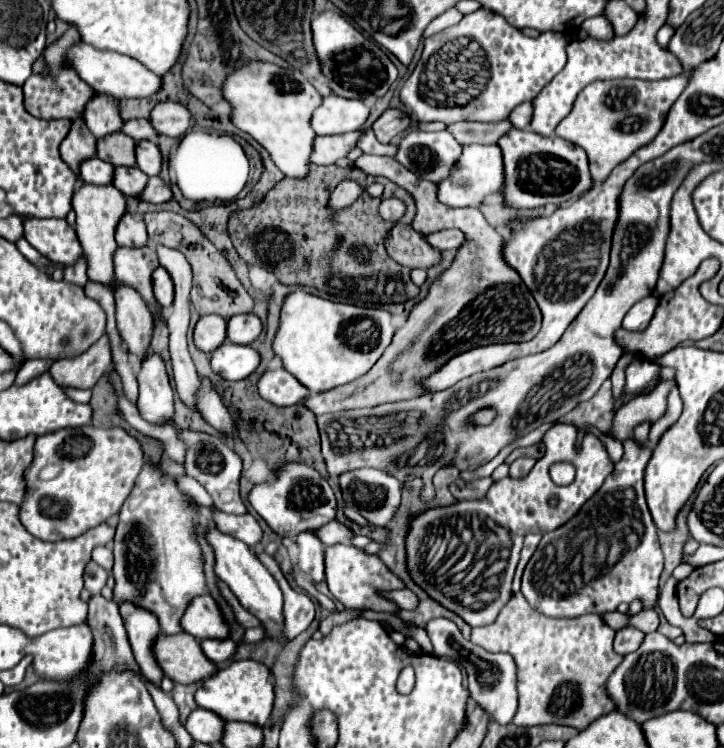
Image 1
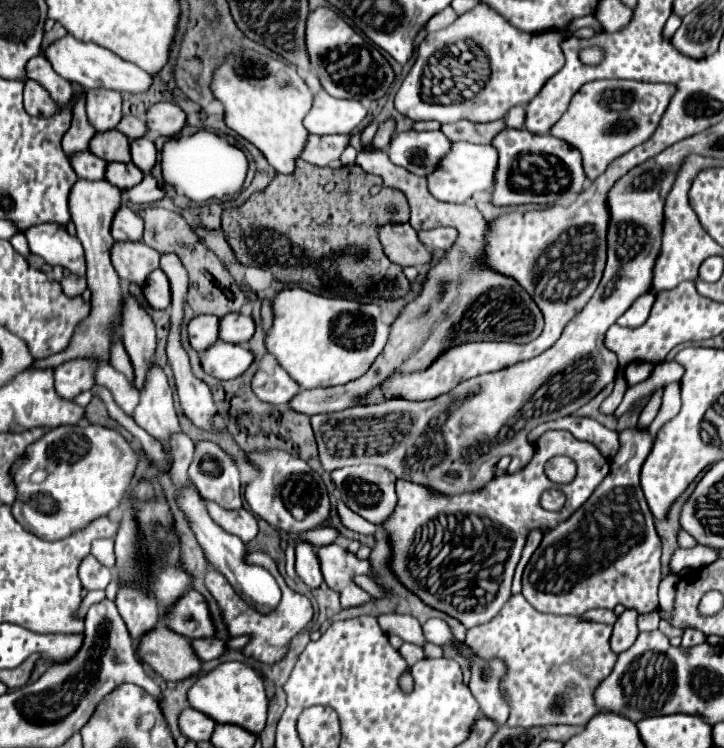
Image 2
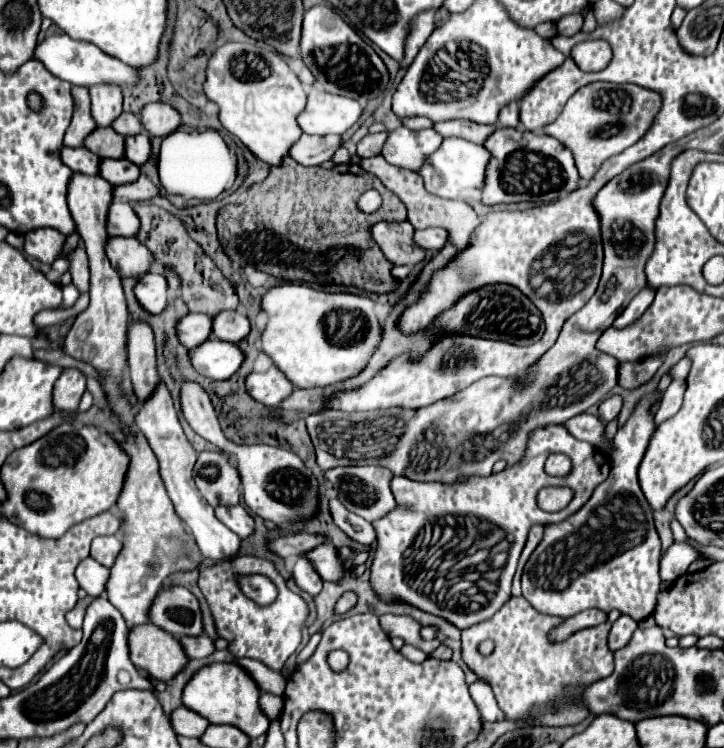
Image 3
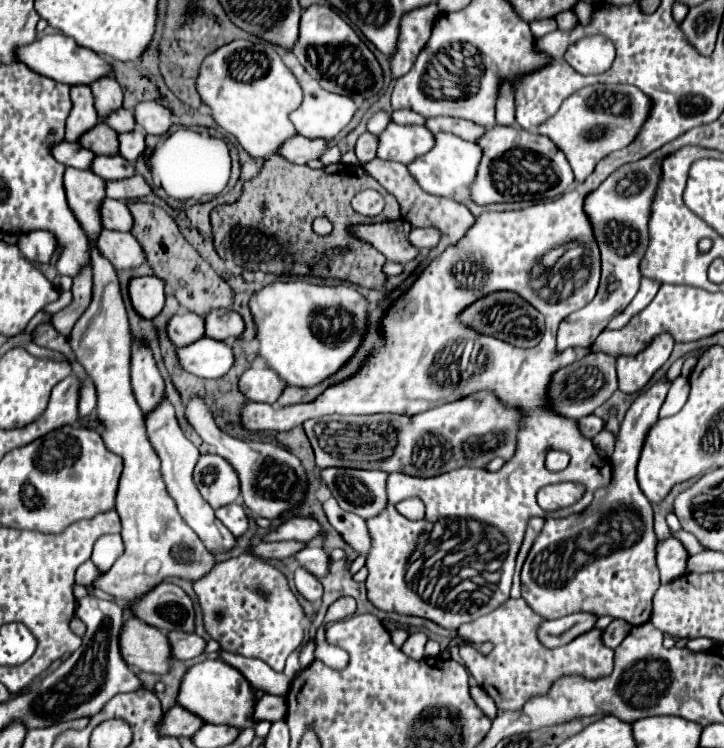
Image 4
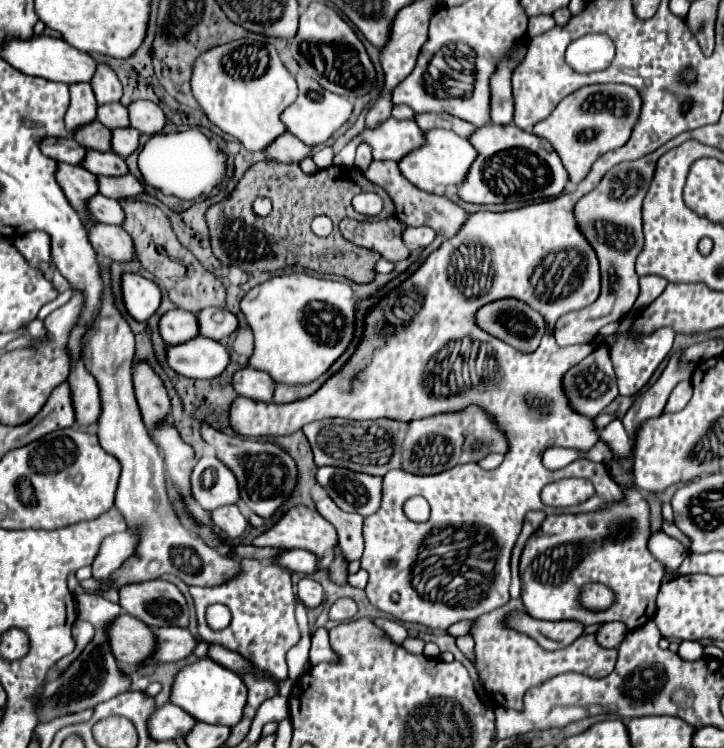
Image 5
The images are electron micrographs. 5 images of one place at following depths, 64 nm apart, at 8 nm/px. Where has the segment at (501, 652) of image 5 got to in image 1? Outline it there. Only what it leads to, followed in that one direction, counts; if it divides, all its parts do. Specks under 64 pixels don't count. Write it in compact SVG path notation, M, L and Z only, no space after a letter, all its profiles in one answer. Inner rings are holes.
M522 592L518 594L512 594L512 598L508 600L508 604L502 608L502 612L498 614L496 622L490 624L490 626L480 626L480 628L472 628L472 644L476 646L482 646L484 650L488 652L510 652L516 660L516 666L518 666L518 700L520 700L520 706L518 706L518 712L516 716L512 718L512 724L518 724L518 726L536 726L536 724L564 724L564 726L572 726L576 730L586 730L594 720L598 720L600 716L604 714L610 714L616 710L616 704L610 700L608 692L606 692L606 682L608 682L608 676L612 676L612 672L620 666L620 660L624 660L622 654L614 652L612 648L612 642L614 642L614 636L616 636L616 630L612 630L598 614L584 614L584 616L578 616L578 618L548 618L544 614L540 614L538 610L534 610L522 596Z

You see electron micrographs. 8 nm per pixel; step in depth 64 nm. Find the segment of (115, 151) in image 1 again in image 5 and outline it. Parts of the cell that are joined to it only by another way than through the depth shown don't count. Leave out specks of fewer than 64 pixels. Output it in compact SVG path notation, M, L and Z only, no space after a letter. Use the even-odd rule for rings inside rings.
M94 120L92 124L88 124L84 128L78 128L74 132L74 138L86 150L98 150L98 152L110 152L112 150L110 130L104 128L104 124L100 124L98 120Z

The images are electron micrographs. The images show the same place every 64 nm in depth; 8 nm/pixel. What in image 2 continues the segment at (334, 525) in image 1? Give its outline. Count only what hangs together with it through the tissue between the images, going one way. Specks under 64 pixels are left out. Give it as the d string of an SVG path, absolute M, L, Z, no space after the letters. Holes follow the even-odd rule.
M322 526L322 528L314 528L306 534L302 534L300 538L316 544L316 546L328 546L328 544L334 544L338 540L340 532L334 528L334 526Z

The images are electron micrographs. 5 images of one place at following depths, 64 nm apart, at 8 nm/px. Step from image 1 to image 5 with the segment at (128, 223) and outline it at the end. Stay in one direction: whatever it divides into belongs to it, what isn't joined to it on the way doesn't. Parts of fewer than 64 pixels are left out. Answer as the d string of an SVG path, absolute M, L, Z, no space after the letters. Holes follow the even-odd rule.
M98 194L88 202L88 208L90 208L96 222L114 224L114 226L124 224L124 210L122 210L120 202L112 200L112 198L106 198L106 196Z

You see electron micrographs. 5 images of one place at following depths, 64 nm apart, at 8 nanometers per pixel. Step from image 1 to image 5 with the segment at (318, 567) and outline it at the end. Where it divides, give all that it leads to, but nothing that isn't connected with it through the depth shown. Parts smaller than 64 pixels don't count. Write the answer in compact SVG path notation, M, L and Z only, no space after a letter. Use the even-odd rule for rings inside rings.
M300 578L296 588L298 588L298 598L302 602L306 602L306 608L314 608L314 606L322 604L324 590L322 590L322 586L316 580L312 580L312 578Z

